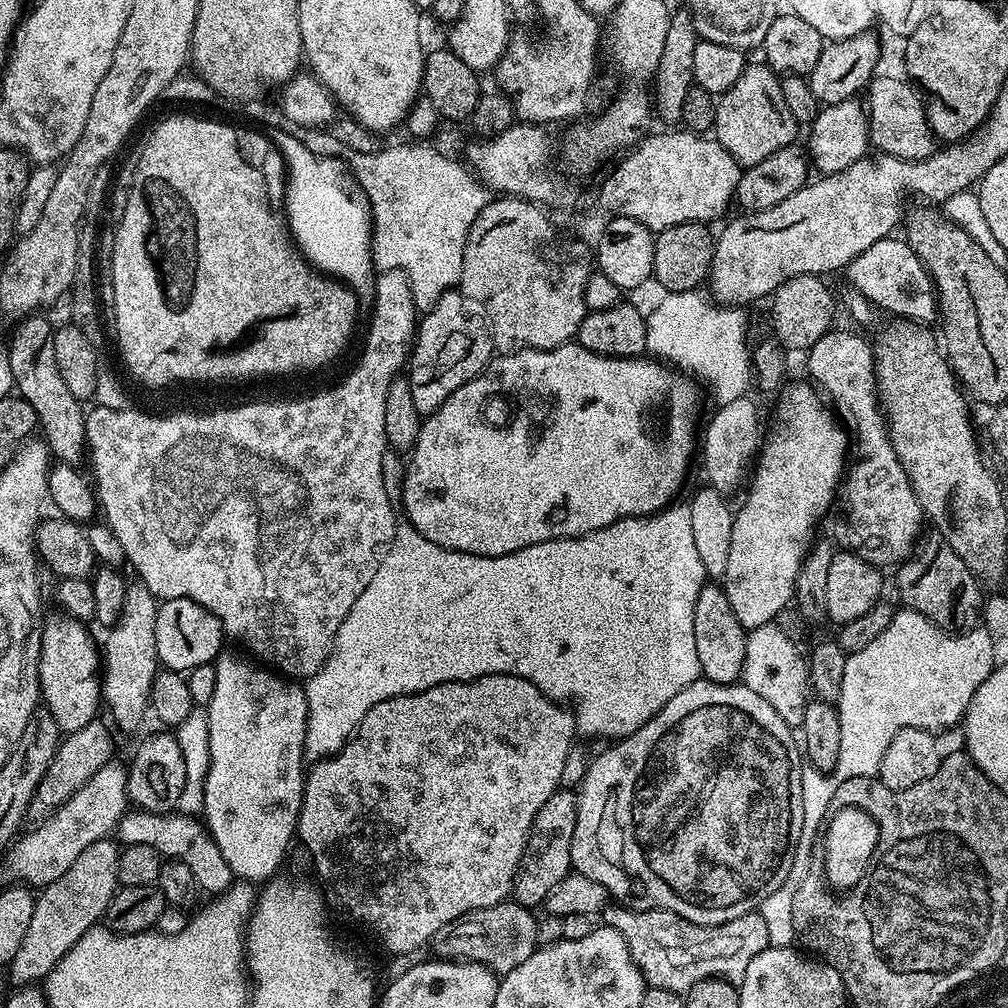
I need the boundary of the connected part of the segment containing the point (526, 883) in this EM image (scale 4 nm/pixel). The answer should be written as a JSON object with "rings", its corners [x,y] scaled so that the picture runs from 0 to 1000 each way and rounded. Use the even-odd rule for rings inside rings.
{"rings":[[[554,784],[542,796],[538,796],[538,804],[528,816],[528,823],[524,831],[524,838],[516,852],[512,870],[508,876],[508,889],[511,896],[522,901],[531,902],[532,897],[539,898],[543,894],[546,883],[558,875],[564,865],[568,864],[565,851],[565,839],[569,831],[569,815],[571,814],[572,787]]]}

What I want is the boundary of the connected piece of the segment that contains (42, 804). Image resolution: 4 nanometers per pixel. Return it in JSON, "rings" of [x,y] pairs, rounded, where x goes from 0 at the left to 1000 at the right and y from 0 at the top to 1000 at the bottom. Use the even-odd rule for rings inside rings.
{"rings":[[[96,712],[86,717],[80,724],[66,727],[63,731],[60,741],[56,744],[55,752],[32,790],[28,810],[31,813],[34,812],[33,814],[40,815],[49,812],[58,801],[69,794],[75,785],[85,779],[100,760],[110,755],[113,738],[107,724],[108,719],[105,716],[104,718]]]}

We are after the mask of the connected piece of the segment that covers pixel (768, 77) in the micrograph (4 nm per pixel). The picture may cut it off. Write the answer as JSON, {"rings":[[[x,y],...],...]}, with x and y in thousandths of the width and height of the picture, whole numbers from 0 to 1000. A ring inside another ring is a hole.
{"rings":[[[743,63],[736,77],[710,103],[708,138],[738,167],[764,157],[768,149],[776,149],[791,138],[792,124],[780,105],[780,97],[776,97],[775,76],[761,63],[753,63]]]}

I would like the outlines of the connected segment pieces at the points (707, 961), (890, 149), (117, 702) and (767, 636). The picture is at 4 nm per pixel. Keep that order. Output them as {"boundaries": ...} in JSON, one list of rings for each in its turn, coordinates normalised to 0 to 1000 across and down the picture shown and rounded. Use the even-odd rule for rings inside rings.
{"boundaries":[[[[603,899],[597,913],[617,927],[643,980],[676,986],[684,984],[692,974],[707,970],[733,978],[746,951],[764,938],[760,915],[756,915],[753,904],[741,905],[719,917],[689,917],[660,901],[631,905],[618,899]]],[[[870,74],[859,88],[861,113],[861,138],[866,148],[878,155],[890,155],[896,159],[918,159],[930,150],[931,143],[921,124],[921,107],[918,96],[900,78]]],[[[128,578],[125,593],[121,597],[121,609],[117,617],[110,620],[107,636],[101,639],[101,694],[105,699],[105,706],[111,709],[110,717],[119,722],[135,722],[142,712],[143,706],[148,705],[151,678],[157,666],[155,654],[155,638],[153,637],[153,617],[157,613],[157,596],[144,579]]],[[[769,617],[757,619],[745,624],[741,628],[740,657],[736,677],[748,688],[760,692],[772,708],[788,724],[793,723],[798,717],[800,700],[804,693],[804,680],[802,678],[802,657],[799,648],[794,648],[795,640],[789,635],[780,633]]]]}

